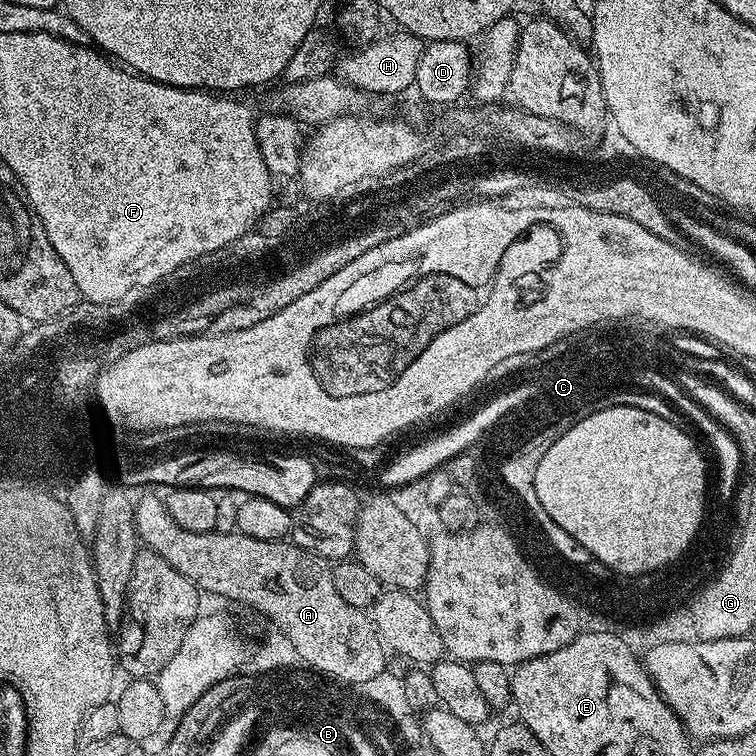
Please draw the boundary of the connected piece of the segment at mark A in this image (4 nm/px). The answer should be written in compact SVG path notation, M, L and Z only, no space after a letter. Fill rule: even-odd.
M156 502L152 512L137 515L136 531L139 539L144 540L151 551L157 552L178 574L188 576L201 593L209 592L212 596L225 596L228 600L241 600L248 608L254 608L261 612L269 620L271 627L278 630L290 640L295 655L299 659L312 660L316 664L316 672L333 676L334 679L342 680L342 674L350 674L350 652L344 644L360 644L368 638L380 638L376 626L370 619L367 611L350 606L345 602L338 590L334 590L334 578L332 569L321 557L314 552L307 552L297 544L283 540L259 540L250 538L246 534L234 531L232 533L191 532L182 530L170 518L167 508L163 503Z

